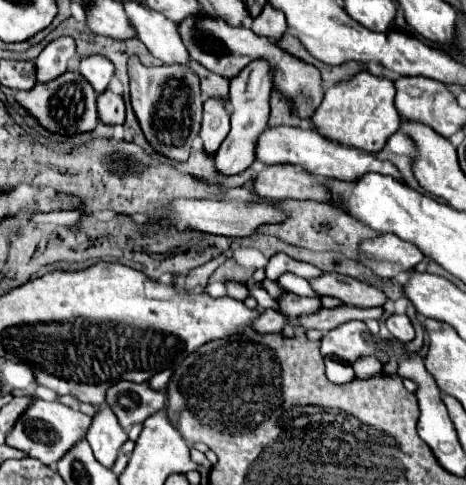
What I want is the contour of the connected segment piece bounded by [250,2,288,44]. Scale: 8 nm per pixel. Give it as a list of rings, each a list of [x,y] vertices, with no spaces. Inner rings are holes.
[[[266,2],[266,6],[262,8],[262,12],[260,12],[260,16],[258,18],[254,18],[254,22],[252,22],[252,32],[254,34],[258,34],[258,36],[264,36],[264,38],[268,38],[270,42],[278,42],[282,36],[284,36],[284,32],[288,30],[288,26],[286,26],[286,16],[280,12],[280,10],[276,10],[270,2]]]

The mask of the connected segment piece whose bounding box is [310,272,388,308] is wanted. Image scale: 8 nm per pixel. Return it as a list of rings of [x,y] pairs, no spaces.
[[[324,272],[320,278],[310,280],[310,284],[320,296],[332,296],[346,304],[358,306],[358,308],[384,306],[384,302],[388,300],[380,288],[364,284],[350,276],[342,276],[342,274],[326,274]]]

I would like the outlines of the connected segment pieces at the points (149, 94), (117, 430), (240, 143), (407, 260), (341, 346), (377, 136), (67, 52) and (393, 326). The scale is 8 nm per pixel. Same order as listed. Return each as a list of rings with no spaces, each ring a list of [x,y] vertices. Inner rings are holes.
[[[130,58],[130,104],[140,122],[148,144],[162,156],[174,162],[186,162],[192,144],[200,132],[202,122],[202,96],[198,76],[188,66],[170,64],[160,68],[146,68]]]
[[[102,406],[98,410],[98,414],[92,418],[92,426],[90,426],[90,432],[86,434],[86,440],[88,440],[96,460],[102,466],[112,468],[122,444],[128,440],[128,434],[118,424],[114,412],[110,412],[110,408]]]
[[[266,60],[250,62],[238,76],[230,82],[230,134],[222,142],[220,150],[214,156],[216,172],[224,176],[240,174],[254,162],[254,144],[258,134],[268,128],[268,114],[270,114],[270,90],[272,90],[272,68]]]
[[[382,234],[362,242],[362,260],[382,278],[394,278],[400,272],[412,270],[424,260],[422,250],[394,234]]]
[[[350,320],[334,330],[330,330],[320,344],[322,358],[336,358],[346,364],[354,364],[358,358],[374,356],[382,364],[388,362],[388,354],[382,352],[374,340],[366,340],[366,324],[360,320]]]
[[[360,72],[350,82],[332,86],[322,104],[310,118],[310,126],[316,128],[326,140],[346,144],[352,148],[380,152],[386,140],[398,130],[398,112],[394,110],[394,84],[388,78],[376,78],[370,72]]]
[[[64,36],[50,42],[36,58],[36,82],[46,84],[66,72],[66,62],[74,56],[74,40]]]
[[[394,314],[386,320],[386,328],[402,342],[410,342],[414,340],[414,326],[410,322],[410,318],[406,314]]]

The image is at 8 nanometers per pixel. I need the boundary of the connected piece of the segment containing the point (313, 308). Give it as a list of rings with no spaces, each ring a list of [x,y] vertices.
[[[292,292],[284,294],[280,300],[278,300],[280,308],[284,314],[288,314],[290,318],[296,318],[296,316],[310,316],[314,312],[318,312],[322,308],[320,300],[318,298],[300,298]]]

